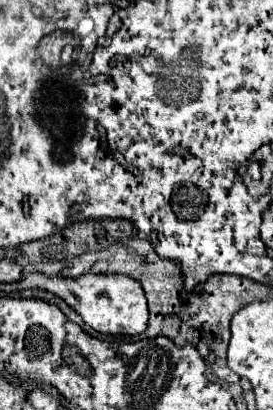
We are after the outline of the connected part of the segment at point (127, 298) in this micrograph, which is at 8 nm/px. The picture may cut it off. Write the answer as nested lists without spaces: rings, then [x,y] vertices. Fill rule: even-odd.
[[[30,273],[20,281],[20,289],[40,287],[44,291],[52,291],[60,295],[74,311],[90,325],[94,331],[100,333],[114,333],[114,335],[136,335],[142,333],[148,325],[148,305],[140,281],[128,275],[80,275],[80,277],[46,277]]]

